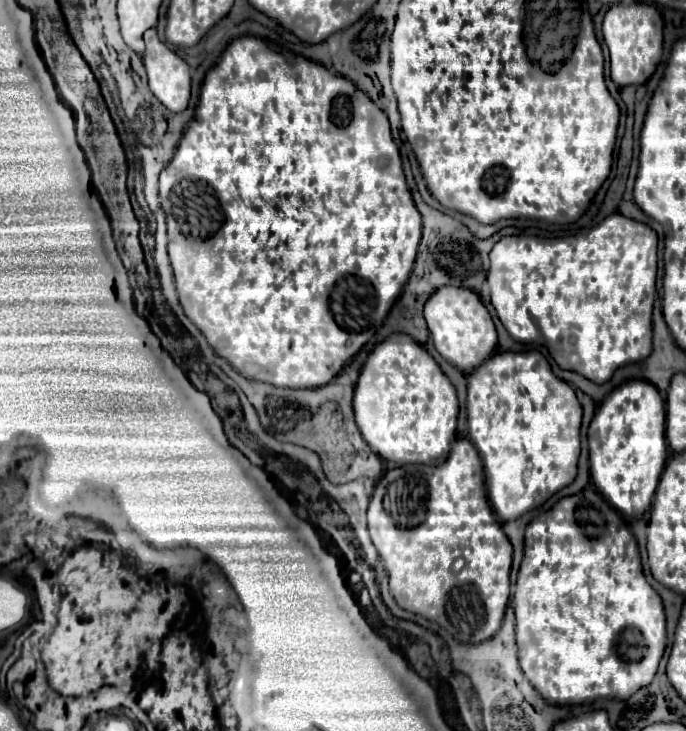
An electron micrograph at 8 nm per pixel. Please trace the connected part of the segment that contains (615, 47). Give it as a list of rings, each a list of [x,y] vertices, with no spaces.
[[[632,3],[632,5],[612,5],[606,11],[602,33],[604,41],[610,49],[610,77],[618,87],[626,85],[642,85],[646,83],[662,57],[662,15],[654,5],[648,3]]]

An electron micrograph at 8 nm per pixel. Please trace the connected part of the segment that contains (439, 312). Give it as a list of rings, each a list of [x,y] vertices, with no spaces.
[[[452,285],[438,289],[438,293],[434,293],[434,297],[430,297],[426,303],[424,319],[428,323],[436,351],[466,375],[494,353],[494,347],[498,343],[494,321],[488,309],[482,305],[480,297],[470,289],[458,289]]]

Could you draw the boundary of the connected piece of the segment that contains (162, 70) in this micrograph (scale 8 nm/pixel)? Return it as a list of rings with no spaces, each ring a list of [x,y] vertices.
[[[156,29],[144,33],[146,51],[142,55],[148,71],[148,86],[152,93],[172,113],[182,113],[190,101],[190,67],[160,39]]]

